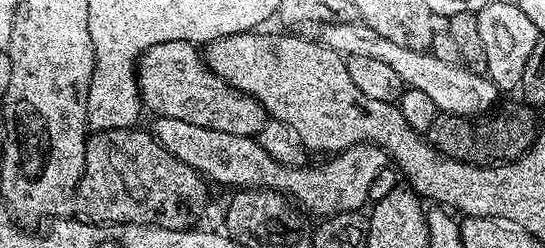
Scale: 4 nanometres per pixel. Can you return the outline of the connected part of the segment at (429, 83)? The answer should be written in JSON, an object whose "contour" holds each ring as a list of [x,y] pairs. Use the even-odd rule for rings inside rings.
{"contour":[[[357,20],[326,24],[319,27],[318,40],[326,48],[334,48],[334,52],[344,55],[345,59],[354,56],[371,56],[374,60],[383,60],[386,64],[390,64],[390,68],[394,68],[394,72],[402,76],[405,87],[426,92],[439,113],[484,116],[497,105],[498,91],[491,78],[484,74],[476,74],[467,66],[457,62],[446,64],[446,60],[438,60],[438,56],[430,52],[402,48],[402,44],[394,44],[394,40],[386,40],[386,36],[374,32],[374,28],[370,28],[365,22]]]}

